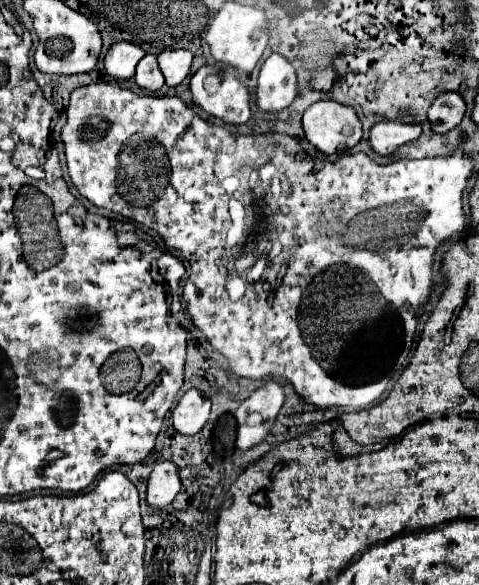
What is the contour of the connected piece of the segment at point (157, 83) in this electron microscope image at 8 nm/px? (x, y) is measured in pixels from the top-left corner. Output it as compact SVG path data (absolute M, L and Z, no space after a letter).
M146 54L136 68L136 82L144 90L160 90L164 86L164 76L158 68L158 60L154 54Z

